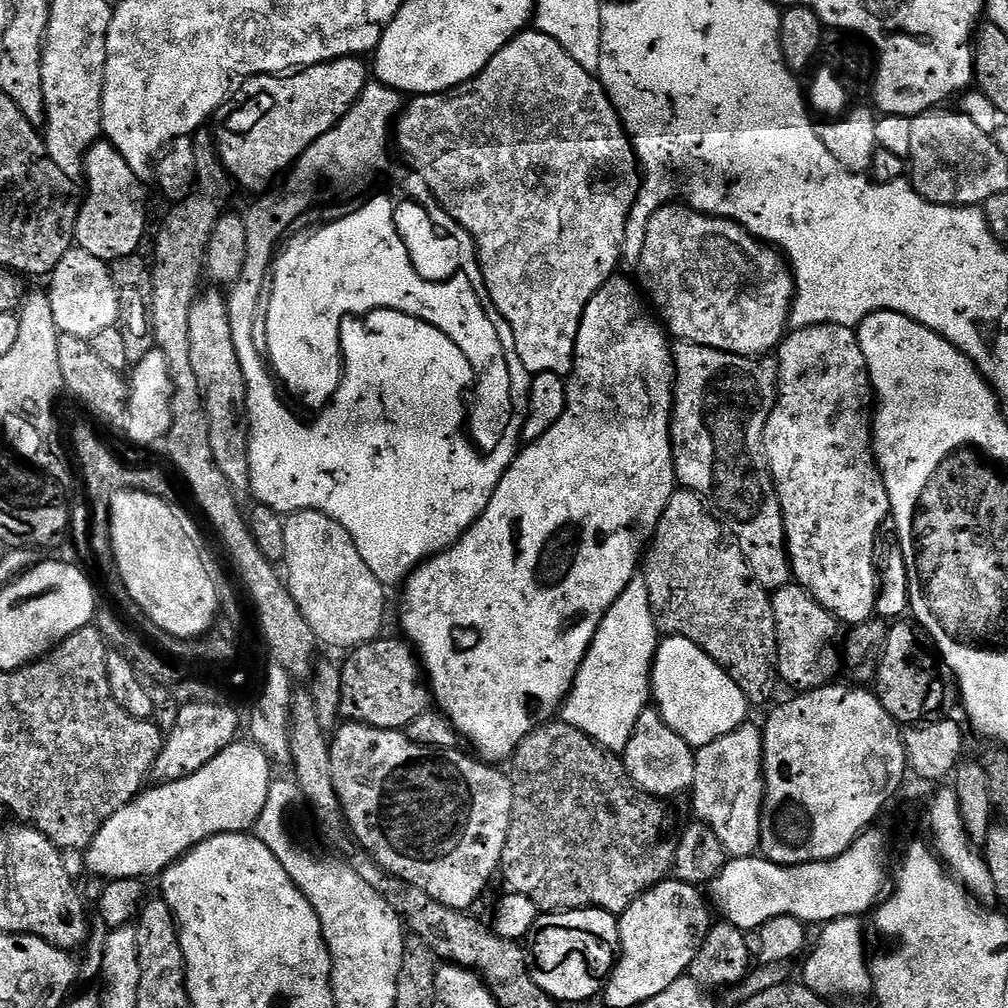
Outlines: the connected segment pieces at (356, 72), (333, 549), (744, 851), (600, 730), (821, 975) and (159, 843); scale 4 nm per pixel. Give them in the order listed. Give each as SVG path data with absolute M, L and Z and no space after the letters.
M343 56L291 74L251 76L243 81L214 117L216 146L233 181L248 192L267 193L280 175L283 177L303 158L311 144L316 144L360 101L370 83L370 68L364 62L358 56Z
M306 510L293 512L285 519L286 554L282 565L286 573L286 583L294 602L298 602L298 610L310 622L310 630L314 630L317 641L321 645L329 644L332 648L351 650L359 648L361 644L369 644L371 640L381 635L380 627L384 624L384 592L385 585L370 574L370 566L362 562L362 554L358 554L358 546L354 546L354 538L321 512Z
M745 722L730 734L695 749L694 782L690 789L695 819L710 826L729 857L753 855L760 847L764 807L764 737L761 729Z
M638 574L629 582L626 590L622 590L614 606L610 606L610 610L602 618L594 634L594 642L590 642L590 650L562 705L563 723L582 730L582 734L589 736L594 744L600 744L608 752L623 754L630 742L630 734L634 734L634 726L638 726L638 718L650 704L652 663L661 639L656 619L650 610L650 594L646 590L646 582L643 575Z
M859 917L832 920L820 929L816 950L809 956L802 976L803 983L812 992L825 998L832 996L864 996L873 991L871 969L868 954L864 952L863 921Z
M236 740L222 750L217 758L198 771L197 774L187 776L178 782L155 785L145 789L140 796L132 800L94 838L94 842L86 849L87 871L96 876L105 876L105 881L118 879L141 879L148 876L159 877L165 869L176 860L180 860L190 849L196 848L202 841L210 837L220 836L222 833L251 831L261 816L269 797L269 788L274 779L274 766L259 746L251 740Z

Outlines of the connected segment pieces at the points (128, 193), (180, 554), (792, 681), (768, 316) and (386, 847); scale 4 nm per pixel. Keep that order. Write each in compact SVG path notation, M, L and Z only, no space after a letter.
M99 139L85 157L88 176L88 197L82 200L76 213L75 243L105 262L135 256L141 251L148 212L144 209L145 185L130 170L130 162L109 140Z
M121 490L113 492L108 506L109 538L112 541L113 558L120 572L120 584L146 616L163 631L178 639L192 640L203 636L215 623L220 611L216 587L203 564L202 550L188 537L182 521L176 517L173 505L145 492Z
M795 582L782 586L777 592L771 593L771 597L778 638L776 674L779 683L793 688L791 691L796 694L823 688L825 684L833 683L837 679L836 671L841 671L842 668L842 656L838 651L838 644L835 644L836 628L838 629L836 617L831 616L806 589Z
M680 202L665 204L648 220L639 276L643 295L658 313L663 327L673 337L677 336L677 341L701 344L704 348L717 348L739 356L764 358L779 349L789 331L792 299L796 297L789 261L772 245L751 236L741 224L732 220L695 212Z
M344 722L331 733L330 743L330 766L332 767L332 777L334 778L334 790L338 790L338 798L344 807L344 813L348 819L348 826L357 844L364 851L372 855L372 861L378 866L382 866L390 875L402 878L418 890L426 890L430 898L442 902L451 908L461 910L471 909L472 903L483 894L488 888L488 883L500 871L500 859L502 850L506 846L506 838L510 834L510 822L512 821L512 807L514 806L514 794L512 793L512 781L507 775L499 772L499 767L485 762L475 755L467 756L464 750L451 748L450 750L434 750L433 748L423 748L417 744L412 744L410 738L406 738L403 731L391 732L385 728L372 728L368 724L358 724L355 722Z

